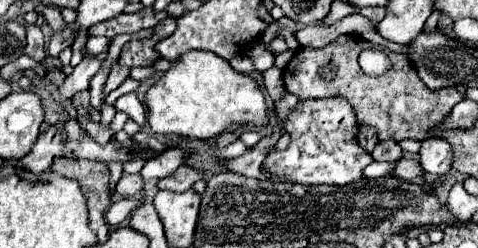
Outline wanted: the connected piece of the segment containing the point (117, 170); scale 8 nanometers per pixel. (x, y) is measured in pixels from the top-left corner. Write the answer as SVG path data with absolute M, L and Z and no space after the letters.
M112 161L111 163L108 164L110 173L111 173L111 179L109 183L109 189L111 191L111 194L114 194L116 191L116 184L119 181L119 179L122 176L123 172L123 165L120 163Z

